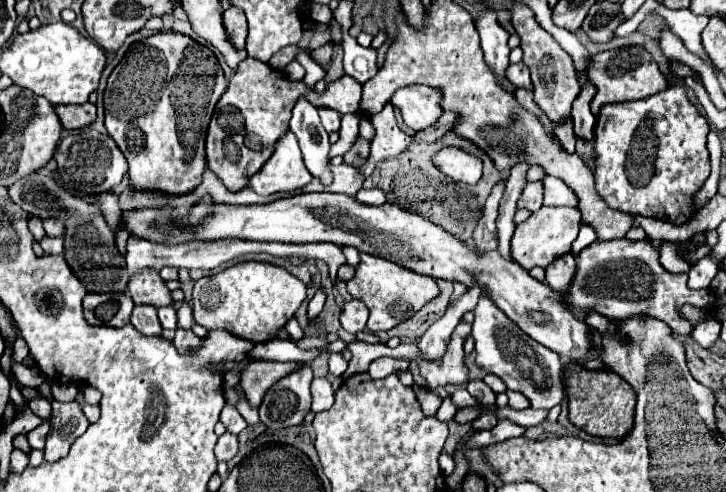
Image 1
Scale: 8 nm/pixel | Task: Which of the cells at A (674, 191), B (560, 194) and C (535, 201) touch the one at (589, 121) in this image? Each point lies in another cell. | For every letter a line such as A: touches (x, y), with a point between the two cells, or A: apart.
A: touches (593, 129)
B: apart
C: apart

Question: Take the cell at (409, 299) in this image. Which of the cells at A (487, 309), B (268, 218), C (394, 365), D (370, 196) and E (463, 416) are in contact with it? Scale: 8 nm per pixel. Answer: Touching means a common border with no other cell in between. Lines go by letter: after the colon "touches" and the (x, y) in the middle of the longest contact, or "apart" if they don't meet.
A: apart
B: touches (400, 265)
C: apart
D: apart
E: apart

